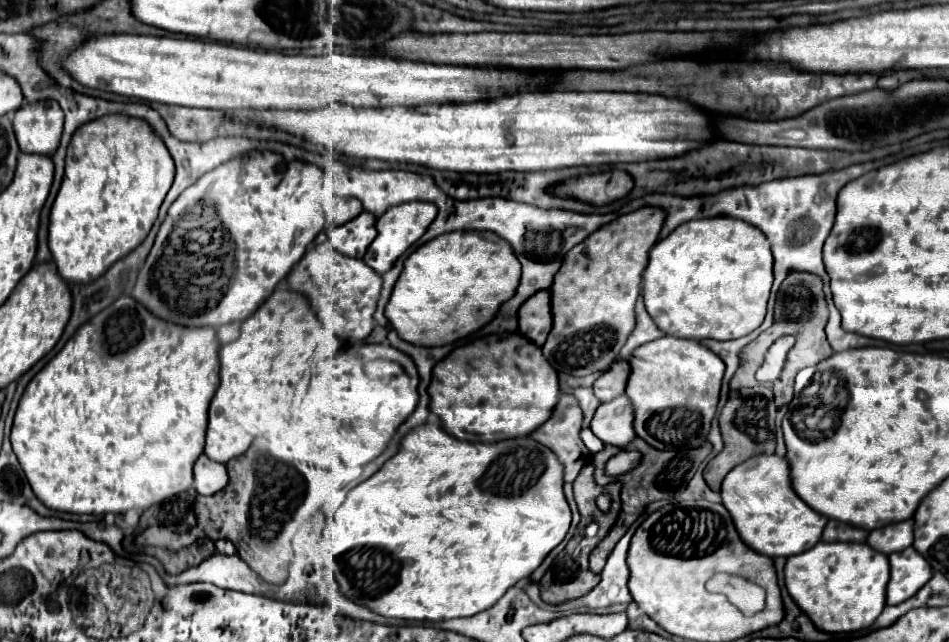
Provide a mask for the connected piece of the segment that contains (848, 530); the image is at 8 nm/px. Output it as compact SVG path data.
M830 519L824 533L822 533L822 541L856 541L856 543L864 543L868 537L866 529L842 523L842 521L834 521Z

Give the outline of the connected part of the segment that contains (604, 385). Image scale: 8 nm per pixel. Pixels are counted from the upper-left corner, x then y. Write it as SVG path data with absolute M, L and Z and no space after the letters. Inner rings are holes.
M620 359L620 361L612 363L610 369L604 371L594 383L594 395L598 397L598 401L606 403L606 401L612 401L614 397L622 395L630 371L632 371L632 367L630 367L628 359Z

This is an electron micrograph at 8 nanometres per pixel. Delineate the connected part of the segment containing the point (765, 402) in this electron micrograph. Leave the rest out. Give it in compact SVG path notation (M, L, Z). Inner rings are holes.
M732 395L720 413L720 431L722 431L722 439L724 439L724 449L712 461L708 461L708 465L704 469L704 479L706 479L708 487L712 487L714 491L720 491L722 479L728 475L728 471L732 471L736 465L740 465L746 459L750 459L752 455L756 455L760 451L760 445L762 445L762 453L774 453L776 405L772 399L760 399L758 405L754 405L754 401L756 399L744 401L738 395ZM742 411L748 411L748 413L742 413Z

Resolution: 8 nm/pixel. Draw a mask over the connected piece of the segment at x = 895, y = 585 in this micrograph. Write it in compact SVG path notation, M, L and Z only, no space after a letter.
M906 547L904 551L898 551L896 555L888 555L888 559L892 567L888 593L886 593L888 605L898 605L910 599L932 577L930 563L914 547Z

